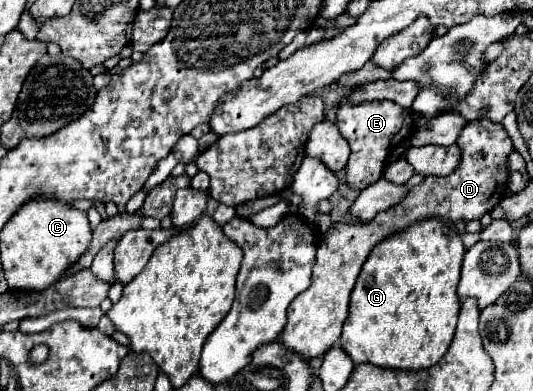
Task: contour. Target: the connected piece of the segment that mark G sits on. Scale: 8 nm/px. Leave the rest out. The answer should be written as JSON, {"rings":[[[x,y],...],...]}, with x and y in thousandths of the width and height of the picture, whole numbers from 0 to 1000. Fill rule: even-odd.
{"rings":[[[794,560],[707,621],[692,647],[666,739],[636,867],[662,928],[786,949],[816,934],[846,882],[861,760],[857,724],[869,616],[831,560]]]}

